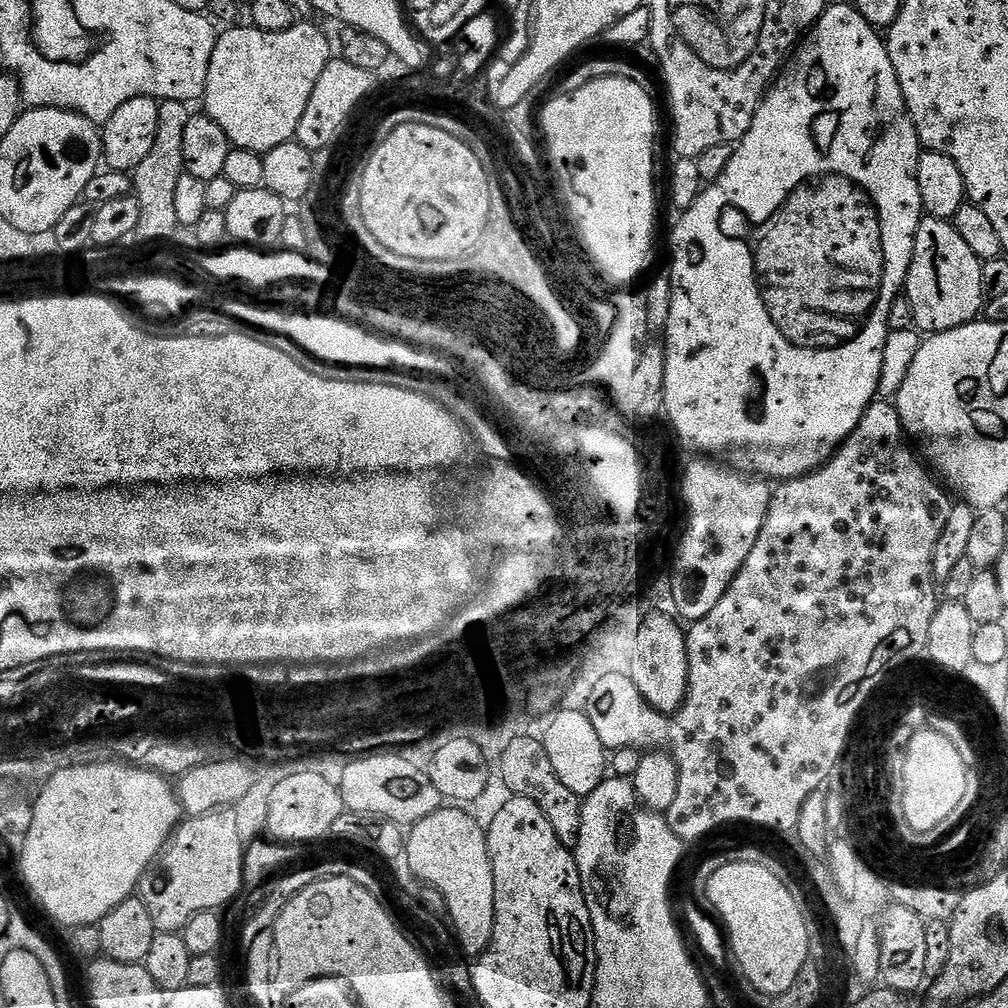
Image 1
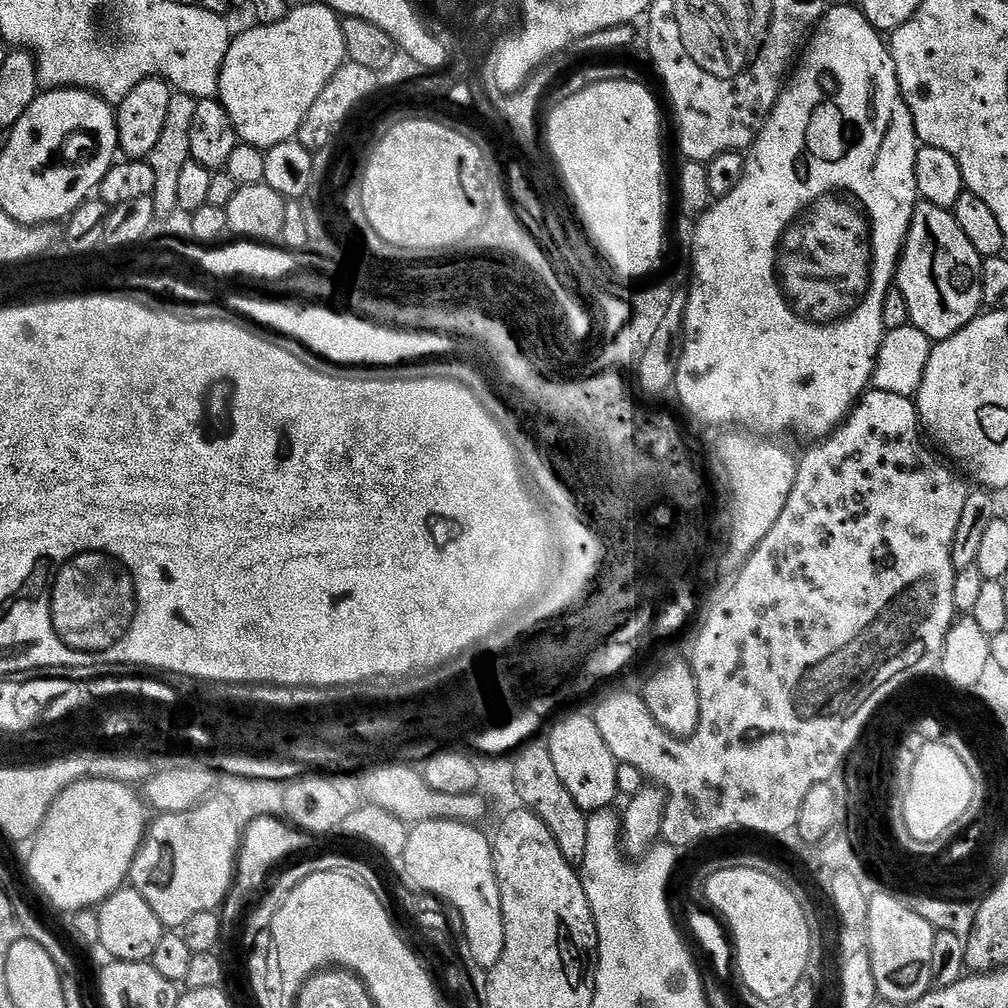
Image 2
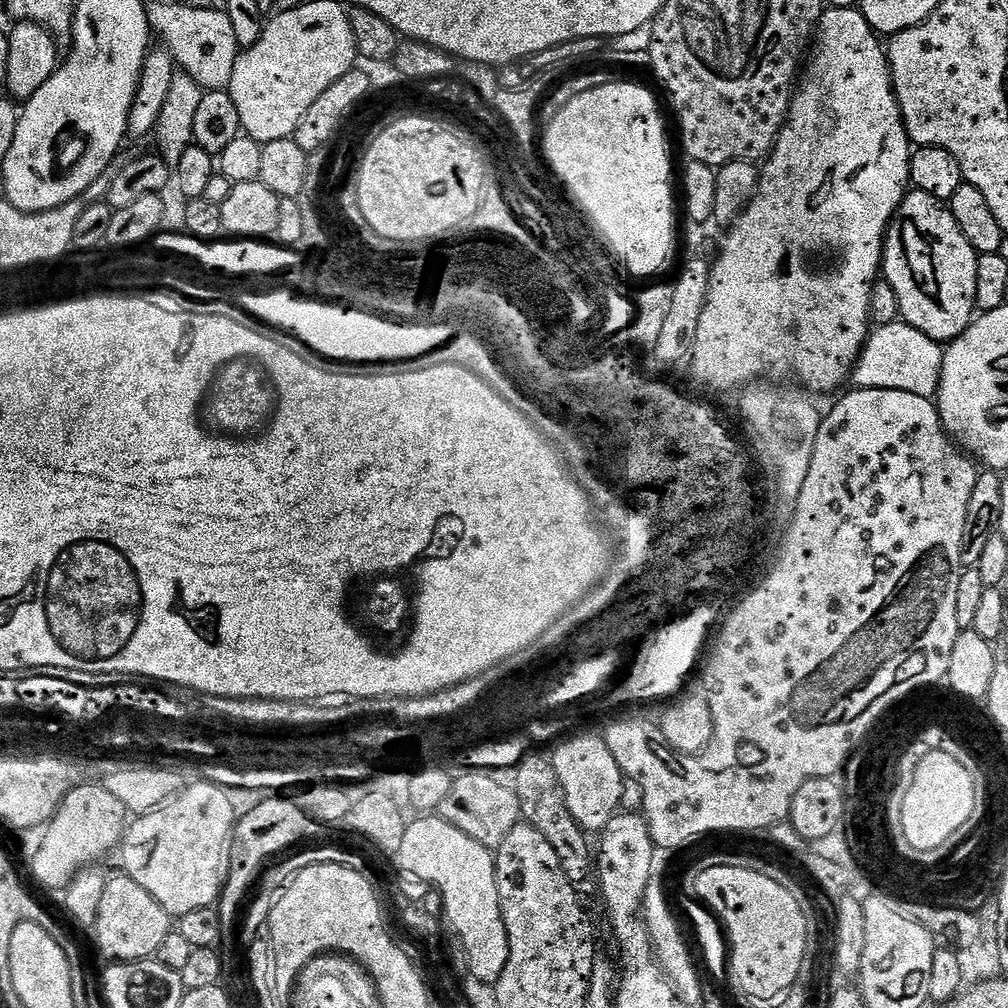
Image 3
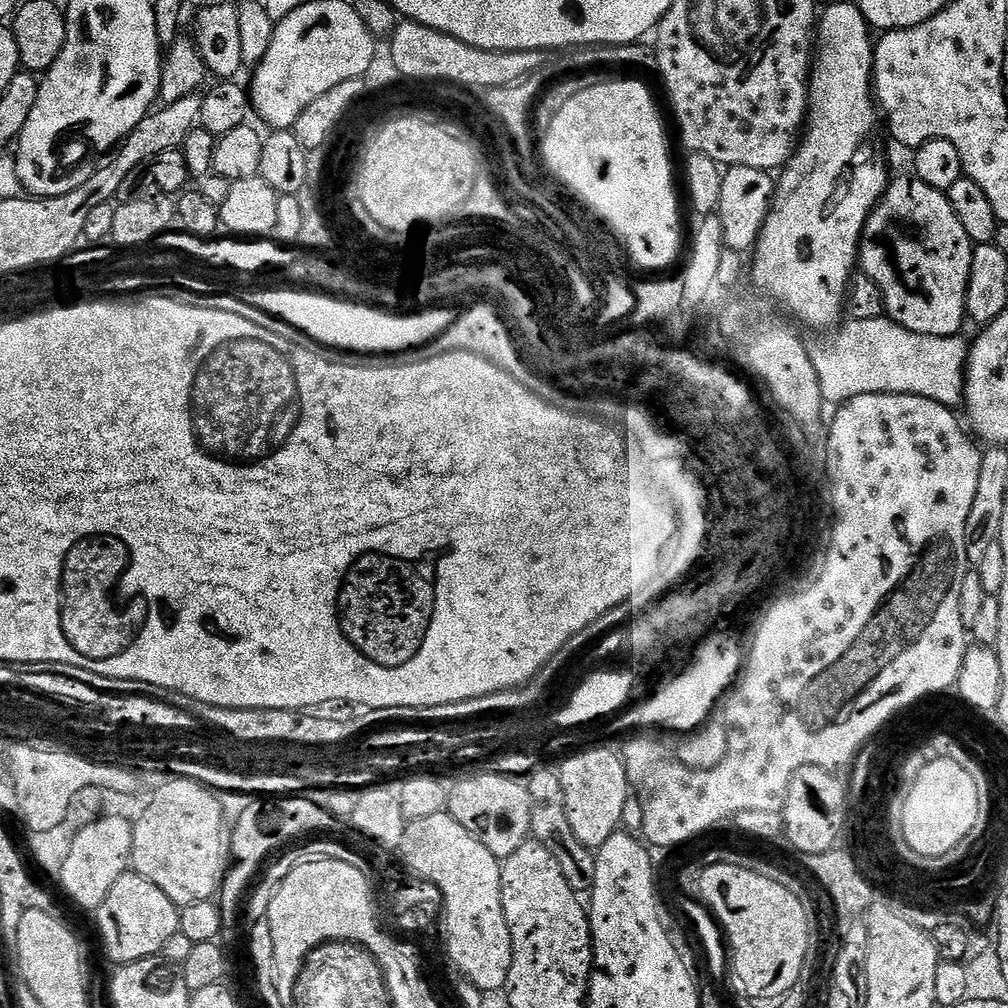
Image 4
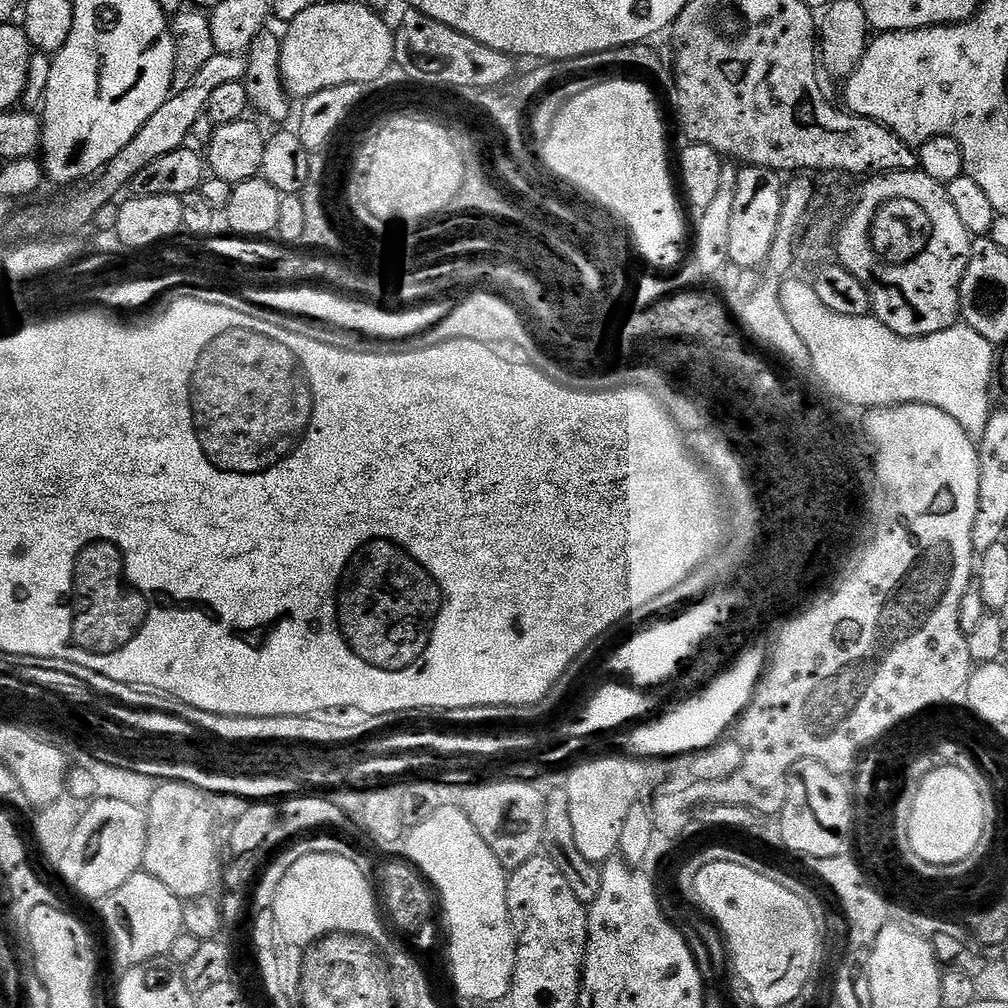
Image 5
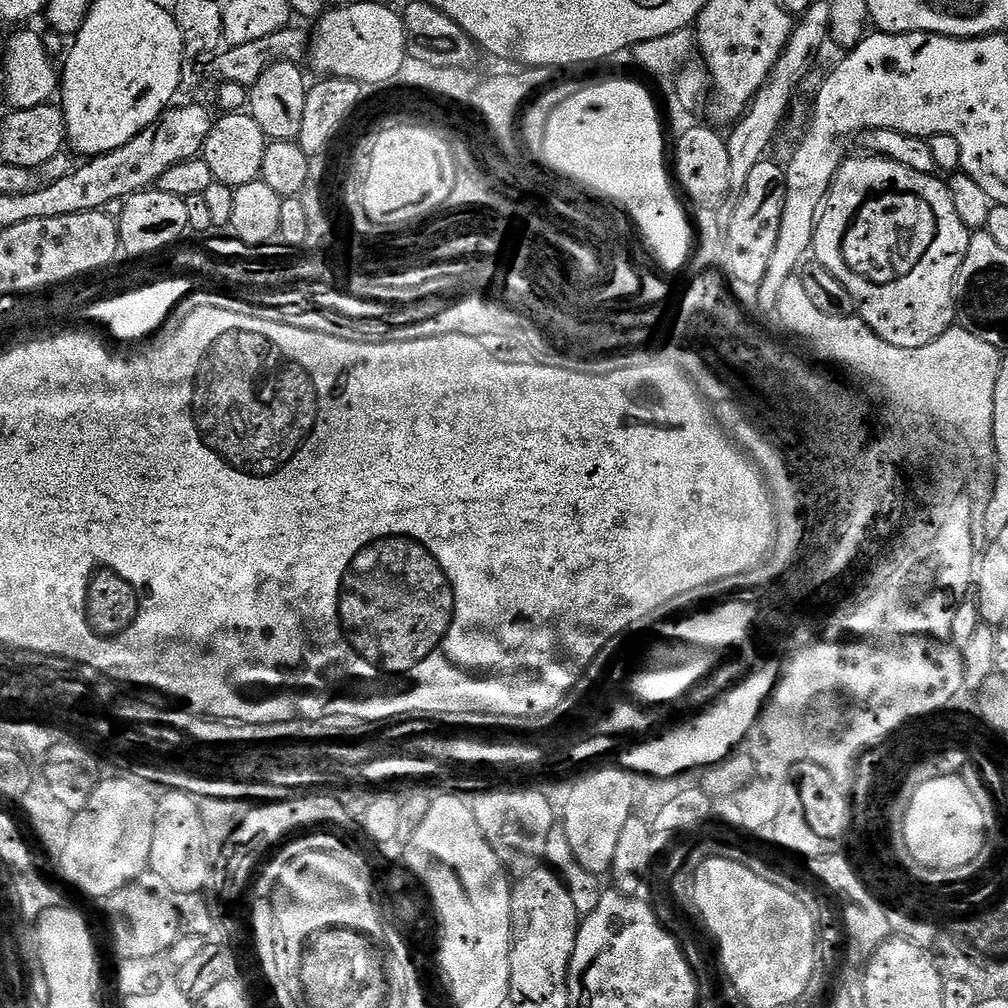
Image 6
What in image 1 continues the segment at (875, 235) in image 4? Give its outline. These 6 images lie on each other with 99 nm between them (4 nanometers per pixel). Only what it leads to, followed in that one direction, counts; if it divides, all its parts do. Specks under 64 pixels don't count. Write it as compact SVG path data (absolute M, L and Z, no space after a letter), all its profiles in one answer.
M931 218L921 219L906 281L906 295L914 310L915 327L921 333L935 334L973 323L983 313L986 303L983 269L984 265L978 258L978 254L974 254L974 250L966 246L966 241L958 235L958 230L951 222Z

